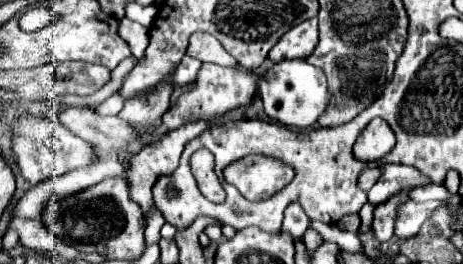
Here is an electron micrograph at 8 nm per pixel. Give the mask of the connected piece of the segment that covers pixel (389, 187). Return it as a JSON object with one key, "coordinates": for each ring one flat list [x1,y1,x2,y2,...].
{"coordinates":[[393,163,383,165,381,179,369,191,369,201,379,205,379,203,387,201,395,193,411,191,415,187,425,187,429,183,431,183,431,179,427,179,425,175,419,175,419,171,415,171,415,167,393,165]]}

